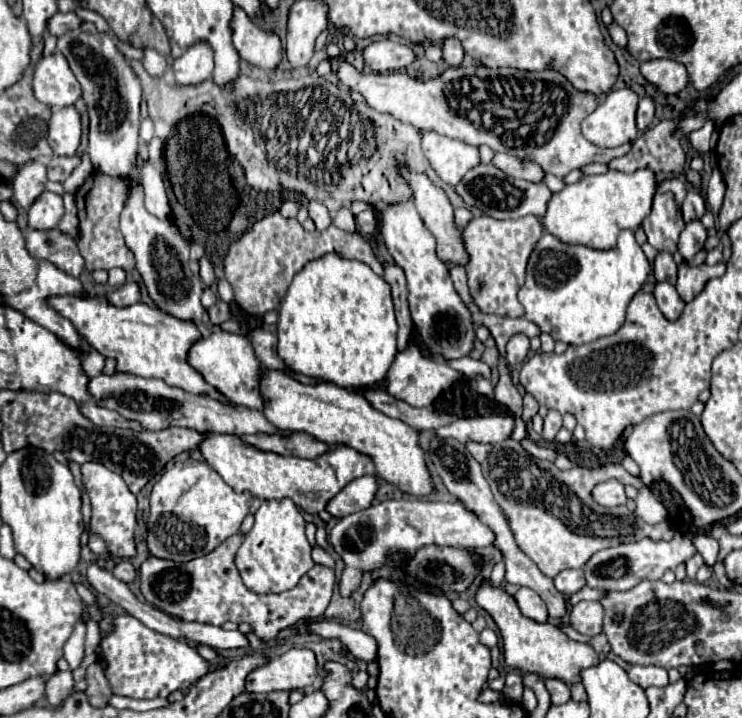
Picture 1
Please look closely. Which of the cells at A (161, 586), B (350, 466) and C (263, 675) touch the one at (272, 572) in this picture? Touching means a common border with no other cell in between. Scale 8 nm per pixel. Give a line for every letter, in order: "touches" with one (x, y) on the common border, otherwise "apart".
A: touches (256, 591)
B: touches (285, 497)
C: apart

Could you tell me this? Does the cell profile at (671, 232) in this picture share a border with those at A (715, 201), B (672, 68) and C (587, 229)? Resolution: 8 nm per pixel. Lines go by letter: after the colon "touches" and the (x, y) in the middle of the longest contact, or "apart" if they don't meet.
A: apart
B: apart
C: touches (651, 206)

